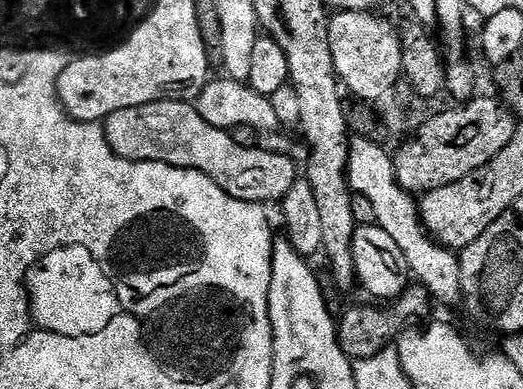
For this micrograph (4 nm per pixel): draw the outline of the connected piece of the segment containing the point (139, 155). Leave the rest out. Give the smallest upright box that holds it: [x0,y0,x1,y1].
[102,100,297,205]

